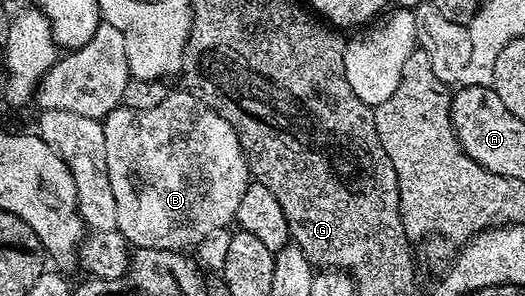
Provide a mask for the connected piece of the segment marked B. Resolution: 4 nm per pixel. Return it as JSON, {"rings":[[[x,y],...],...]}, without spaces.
{"rings":[[[105,24],[98,26],[92,39],[78,49],[63,53],[47,74],[42,75],[36,91],[37,109],[76,112],[76,116],[104,119],[104,156],[108,164],[108,180],[112,180],[112,192],[116,195],[117,231],[126,237],[131,247],[160,248],[185,251],[185,246],[197,247],[217,230],[224,230],[238,217],[240,196],[250,185],[249,165],[242,153],[238,134],[215,110],[210,110],[199,98],[189,92],[167,93],[164,104],[147,110],[117,108],[105,118],[105,114],[121,103],[124,88],[130,82],[128,52],[124,36],[118,28]]]}

